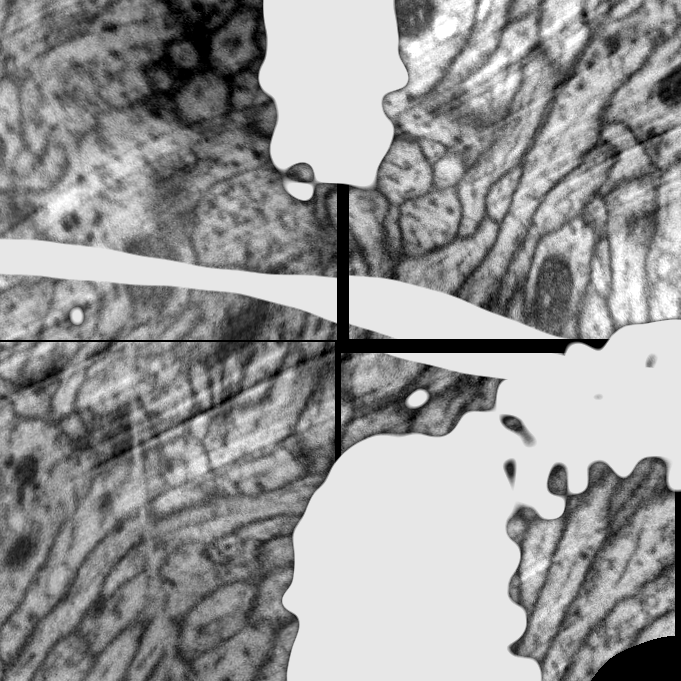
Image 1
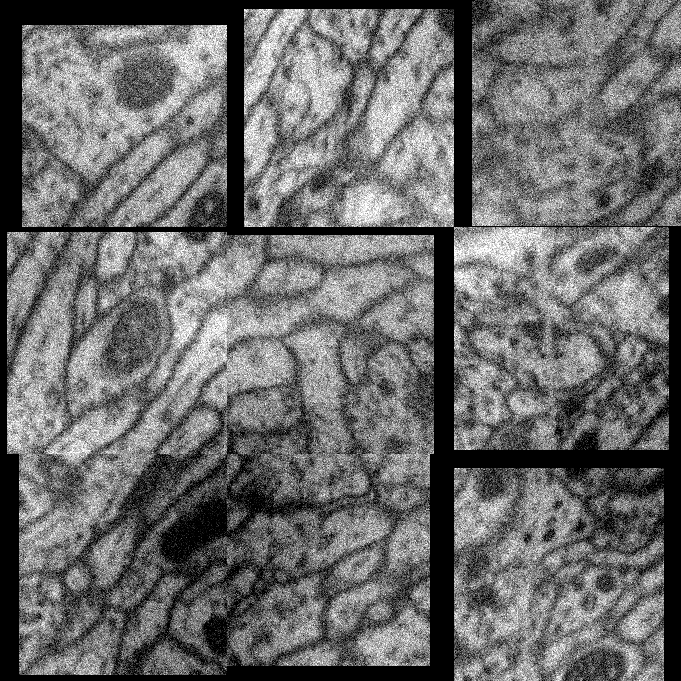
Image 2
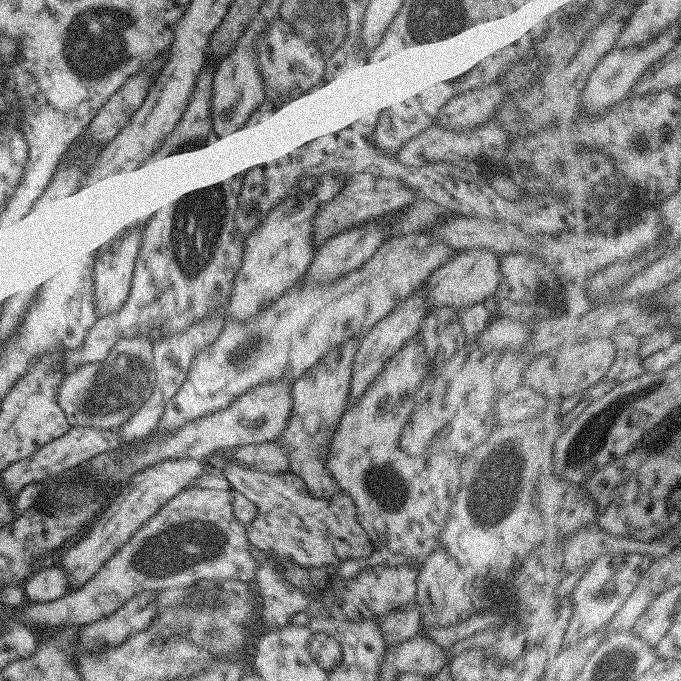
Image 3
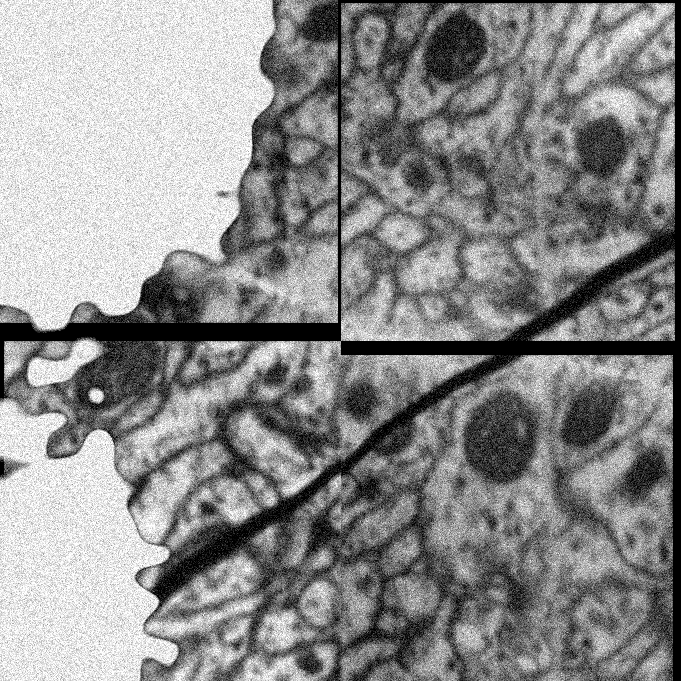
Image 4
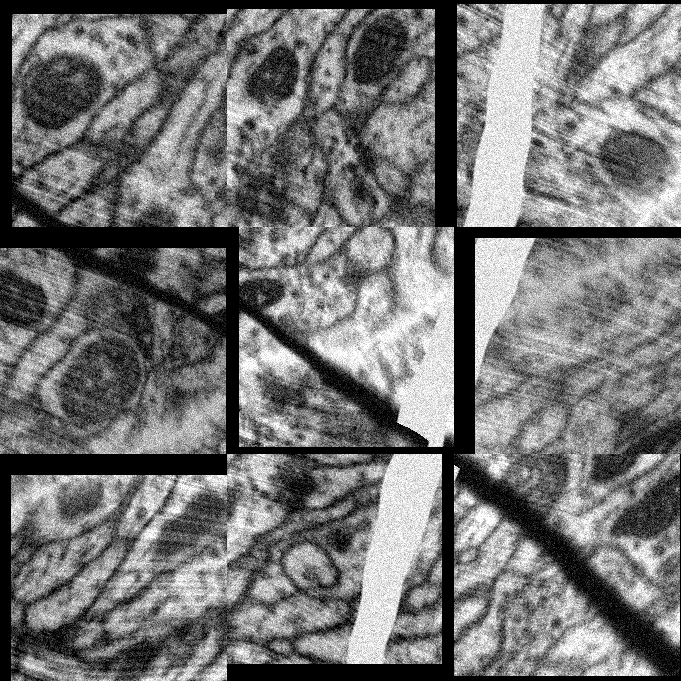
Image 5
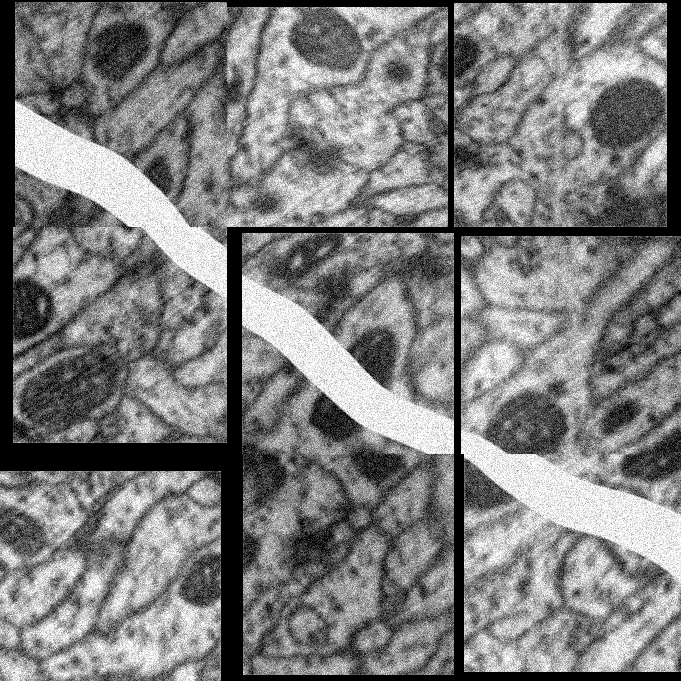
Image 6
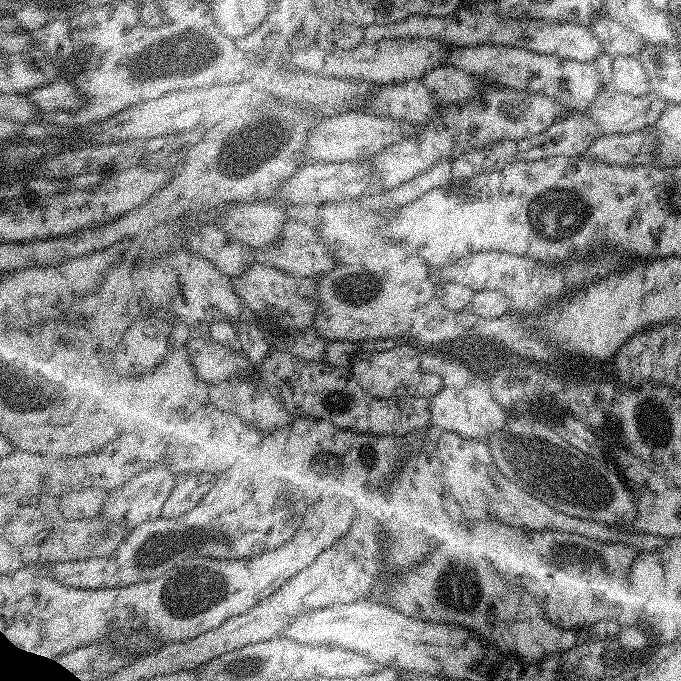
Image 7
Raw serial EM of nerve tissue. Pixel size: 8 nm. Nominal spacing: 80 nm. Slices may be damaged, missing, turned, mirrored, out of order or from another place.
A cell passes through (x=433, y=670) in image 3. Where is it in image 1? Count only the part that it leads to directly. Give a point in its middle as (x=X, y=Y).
(x=233, y=47)

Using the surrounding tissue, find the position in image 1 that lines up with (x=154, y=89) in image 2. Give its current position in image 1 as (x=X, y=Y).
(x=620, y=565)

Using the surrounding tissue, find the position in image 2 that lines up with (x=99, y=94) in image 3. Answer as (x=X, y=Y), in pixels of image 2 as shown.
(x=140, y=130)

